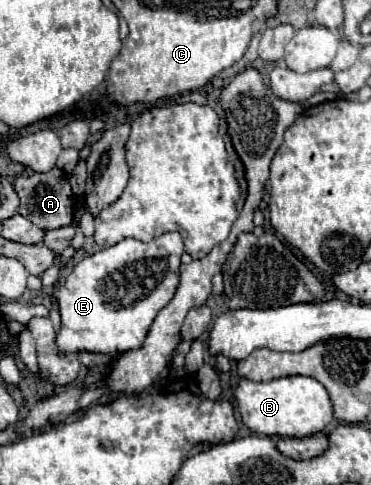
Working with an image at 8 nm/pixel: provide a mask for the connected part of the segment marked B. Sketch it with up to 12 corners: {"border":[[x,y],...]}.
{"border":[[310,376],[242,378],[242,422],[264,436],[304,438],[334,420]]}

